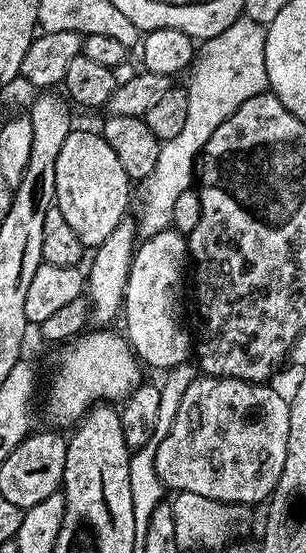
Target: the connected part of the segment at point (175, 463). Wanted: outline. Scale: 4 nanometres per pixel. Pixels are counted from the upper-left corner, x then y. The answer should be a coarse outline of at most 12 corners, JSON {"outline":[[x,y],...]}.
{"outline":[[200,374],[154,444],[172,492],[266,504],[288,396]]}

